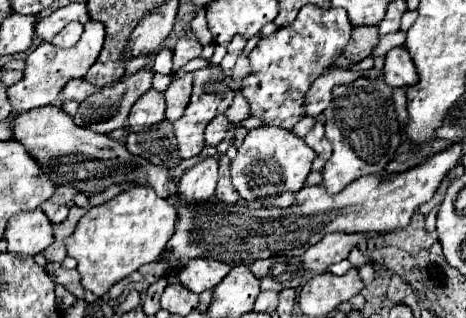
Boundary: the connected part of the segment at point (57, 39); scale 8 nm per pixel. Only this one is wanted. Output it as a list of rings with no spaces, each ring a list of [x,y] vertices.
[[[72,22],[60,34],[54,36],[52,44],[58,46],[58,48],[70,48],[70,46],[74,46],[80,40],[80,36],[82,36],[82,24],[80,22]]]

